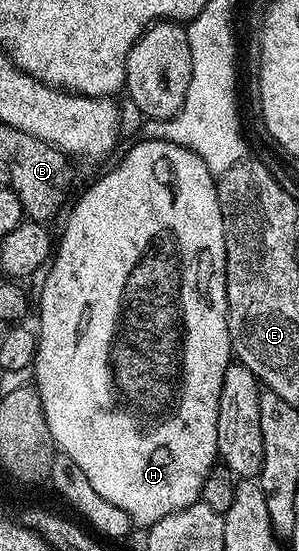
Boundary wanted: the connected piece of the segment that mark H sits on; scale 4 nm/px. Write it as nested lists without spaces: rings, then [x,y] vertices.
[[[141,138],[141,143],[136,143],[124,156],[120,159],[120,164],[113,171],[105,173],[101,179],[96,179],[84,192],[80,195],[80,200],[72,207],[72,212],[68,215],[68,224],[64,227],[64,236],[59,236],[58,242],[54,247],[54,254],[50,260],[50,266],[47,268],[48,276],[44,279],[44,284],[40,287],[40,327],[38,326],[38,338],[36,341],[36,358],[34,360],[34,372],[36,371],[36,380],[34,386],[40,400],[42,401],[42,409],[46,413],[46,425],[52,434],[53,444],[66,457],[70,457],[70,461],[74,461],[74,465],[78,465],[78,469],[82,469],[82,473],[86,473],[86,477],[90,481],[90,485],[94,485],[94,493],[98,493],[102,497],[106,497],[106,501],[110,501],[110,505],[118,505],[118,509],[122,509],[132,518],[133,524],[142,525],[141,528],[147,529],[153,523],[158,522],[162,517],[166,517],[175,511],[186,509],[190,504],[197,502],[202,489],[202,481],[206,481],[206,477],[210,473],[210,469],[217,466],[218,456],[218,401],[222,393],[222,377],[226,373],[228,364],[233,362],[232,338],[230,337],[230,329],[228,328],[228,286],[226,285],[226,237],[224,236],[224,226],[222,225],[222,209],[218,201],[218,193],[216,192],[217,180],[214,178],[213,168],[206,165],[206,161],[202,161],[202,157],[198,157],[198,153],[194,153],[190,149],[186,149],[182,145],[174,145],[165,139]]]

